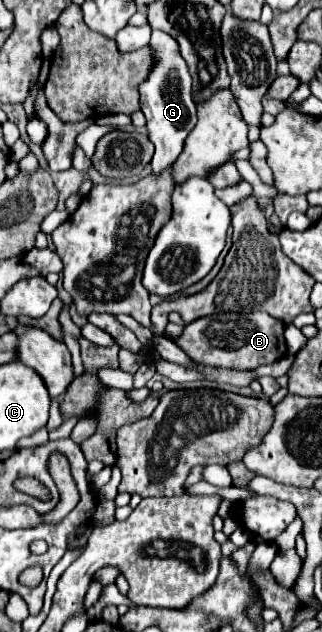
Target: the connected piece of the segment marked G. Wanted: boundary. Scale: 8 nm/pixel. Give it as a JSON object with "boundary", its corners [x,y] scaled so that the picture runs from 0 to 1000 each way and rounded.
{"boundary":[[[475,47],[463,76],[481,85],[481,104],[469,108],[469,117],[450,123],[450,130],[432,133],[432,149],[438,149],[438,177],[457,187],[463,222],[481,228],[469,266],[475,275],[494,275],[519,263],[531,263],[543,250],[556,250],[575,218],[606,203],[612,168],[593,146],[593,117],[581,111],[581,98],[568,95],[543,60],[531,60],[506,47]]]}

